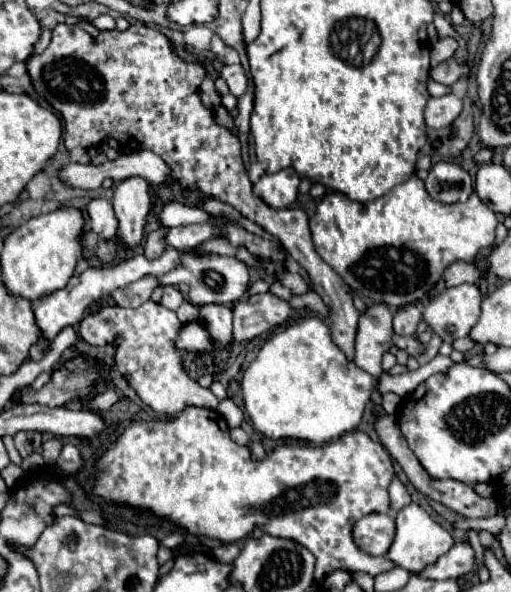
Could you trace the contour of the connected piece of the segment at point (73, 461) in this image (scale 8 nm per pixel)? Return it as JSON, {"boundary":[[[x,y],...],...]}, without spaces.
{"boundary":[[[65,444],[61,450],[61,456],[57,460],[57,466],[67,472],[67,474],[75,474],[81,466],[81,454],[73,444]]]}

